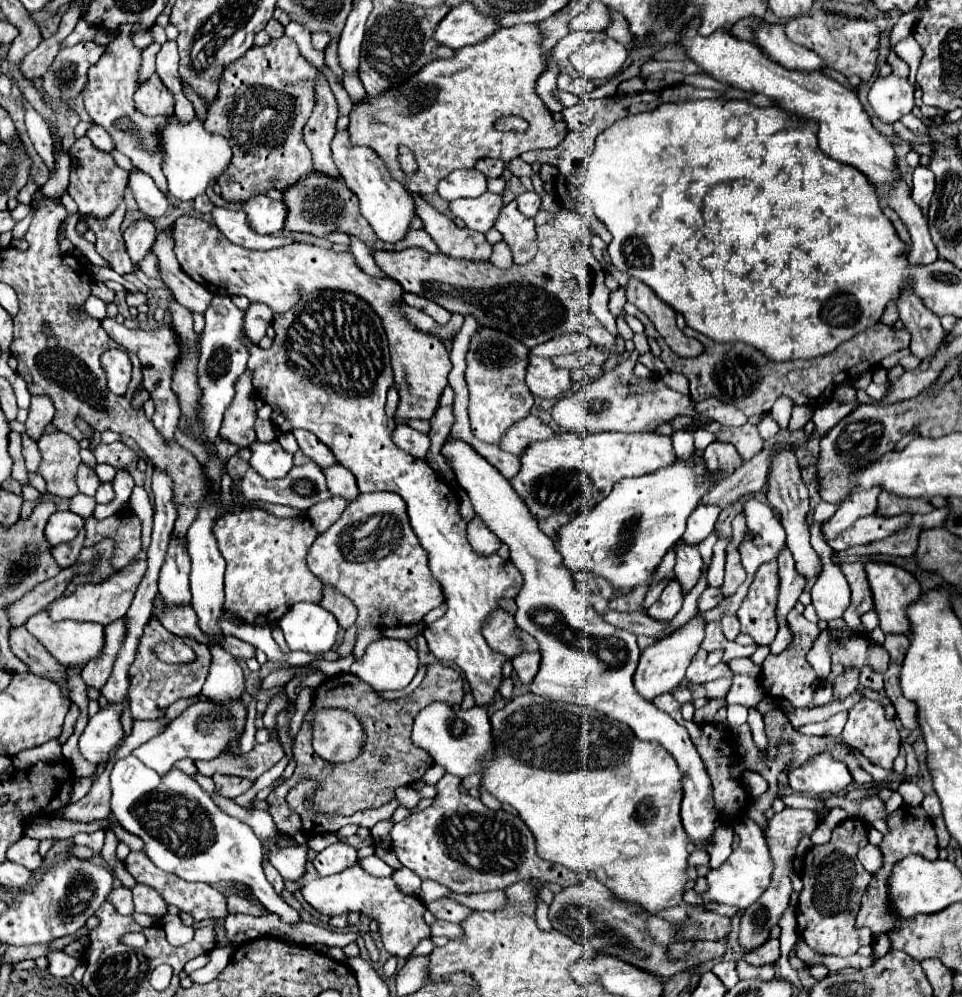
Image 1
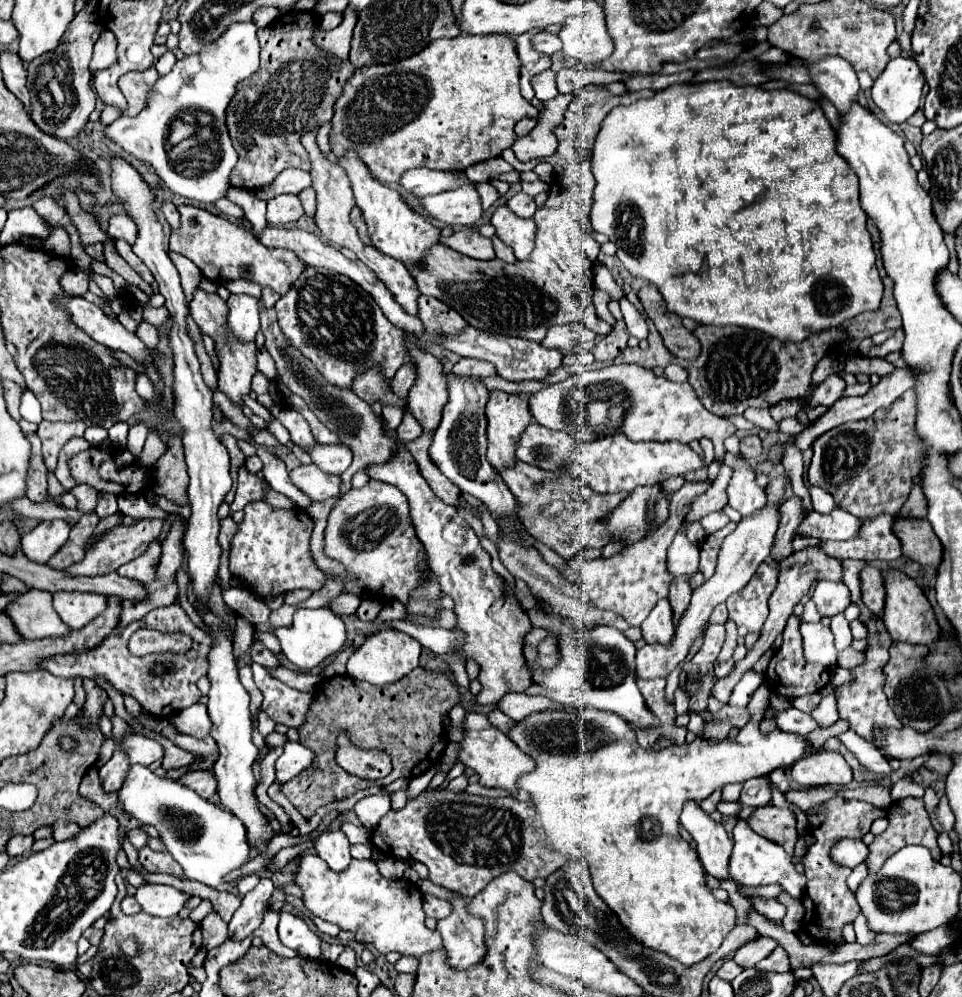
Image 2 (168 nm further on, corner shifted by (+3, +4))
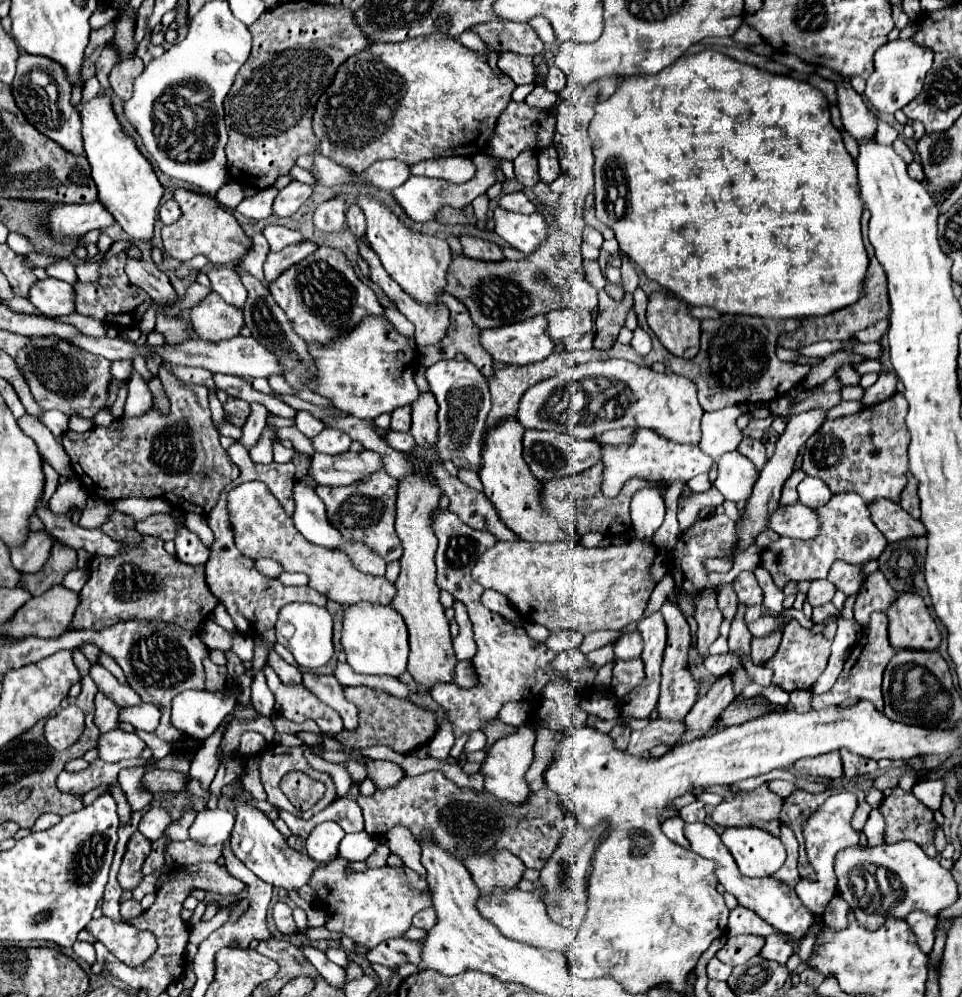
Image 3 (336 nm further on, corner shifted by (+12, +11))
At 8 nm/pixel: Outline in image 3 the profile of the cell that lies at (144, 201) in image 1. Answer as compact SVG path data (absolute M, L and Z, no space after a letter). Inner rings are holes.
M174 199L166 201L166 203L160 207L160 221L162 221L164 225L178 221L180 215L182 215L182 211L180 211L180 207L178 207L178 203L176 203Z

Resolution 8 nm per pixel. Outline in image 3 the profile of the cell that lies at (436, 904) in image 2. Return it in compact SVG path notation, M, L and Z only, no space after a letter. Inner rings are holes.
M424 909L424 911L416 913L416 917L412 919L412 925L420 927L424 931L430 931L436 925L436 913L434 913L434 909Z

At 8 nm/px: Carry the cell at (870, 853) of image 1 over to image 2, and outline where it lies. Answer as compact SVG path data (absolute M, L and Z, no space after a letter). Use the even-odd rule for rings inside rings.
M839 840L835 846L833 846L833 852L831 852L833 860L841 866L859 866L867 860L869 856L869 848L861 842L861 840Z

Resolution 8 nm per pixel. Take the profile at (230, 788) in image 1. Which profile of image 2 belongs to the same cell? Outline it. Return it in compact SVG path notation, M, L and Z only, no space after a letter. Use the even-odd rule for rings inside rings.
M191 770L181 776L181 782L185 782L185 786L193 788L199 796L205 796L207 800L217 794L217 778L213 770Z

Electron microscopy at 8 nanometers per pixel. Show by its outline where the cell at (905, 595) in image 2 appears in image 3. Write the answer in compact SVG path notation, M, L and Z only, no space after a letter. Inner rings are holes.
M902 593L896 599L896 605L888 609L890 617L890 645L900 649L912 651L936 651L942 635L938 631L936 621L932 619L928 607L924 605L922 597L914 593Z

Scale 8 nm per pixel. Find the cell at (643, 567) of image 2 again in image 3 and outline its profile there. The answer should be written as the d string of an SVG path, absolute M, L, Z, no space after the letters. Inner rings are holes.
M522 539L516 541L500 541L492 549L488 549L472 569L472 577L484 587L502 593L508 603L516 609L516 613L530 623L540 623L548 627L552 633L560 629L580 631L588 635L592 631L604 629L624 629L628 623L642 619L644 609L648 605L650 593L654 589L654 581L650 577L650 565L656 557L656 547L648 545L648 541L634 539L622 545L596 547L586 549L582 545L572 543L526 543Z

